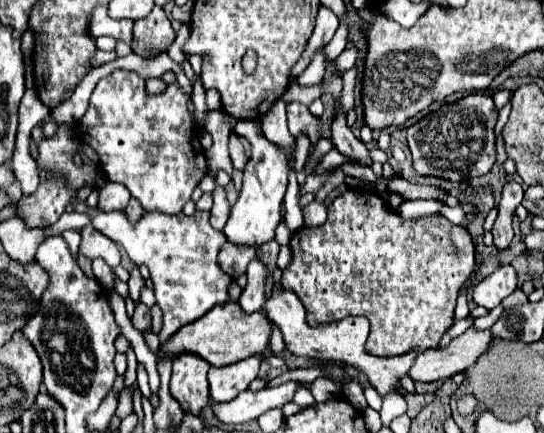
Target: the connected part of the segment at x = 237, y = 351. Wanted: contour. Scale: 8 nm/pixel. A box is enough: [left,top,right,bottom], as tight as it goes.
[165,301,273,367]

